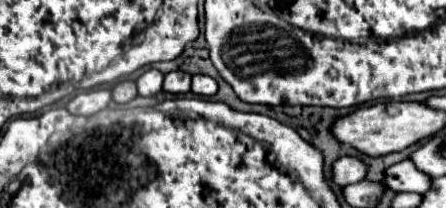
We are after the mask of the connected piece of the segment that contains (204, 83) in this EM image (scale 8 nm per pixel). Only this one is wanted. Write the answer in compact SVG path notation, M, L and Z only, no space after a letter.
M193 75L193 83L191 83L191 91L195 95L205 95L211 97L217 93L217 81L209 75Z

